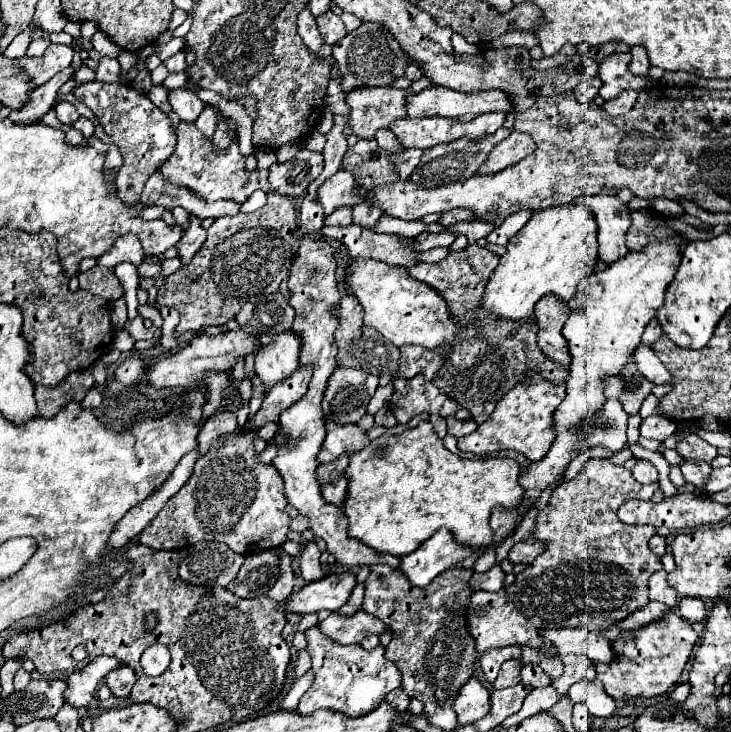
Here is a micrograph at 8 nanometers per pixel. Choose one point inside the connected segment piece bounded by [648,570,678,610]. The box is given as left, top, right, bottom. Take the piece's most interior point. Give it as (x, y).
(658, 587)

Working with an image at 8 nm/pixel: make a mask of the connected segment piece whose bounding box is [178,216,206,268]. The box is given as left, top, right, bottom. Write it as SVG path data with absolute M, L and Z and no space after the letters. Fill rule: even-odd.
M192 216L190 228L184 232L184 236L178 242L178 258L182 260L184 268L192 262L194 254L202 248L204 240L206 240L206 230L200 226L200 220L196 216Z

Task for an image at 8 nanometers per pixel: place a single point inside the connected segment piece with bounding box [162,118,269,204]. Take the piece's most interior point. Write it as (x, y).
(213, 174)

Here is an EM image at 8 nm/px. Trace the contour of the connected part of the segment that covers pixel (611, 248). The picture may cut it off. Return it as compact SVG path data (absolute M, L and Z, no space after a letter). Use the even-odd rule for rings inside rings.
M604 188L602 192L598 192L594 196L582 196L580 200L584 204L588 204L592 208L592 212L596 214L596 222L598 222L598 244L600 244L600 250L598 250L600 262L612 264L618 258L626 256L628 248L626 248L624 236L626 236L628 228L632 226L632 222L630 222L630 208L628 208L628 204L618 200L618 188Z

